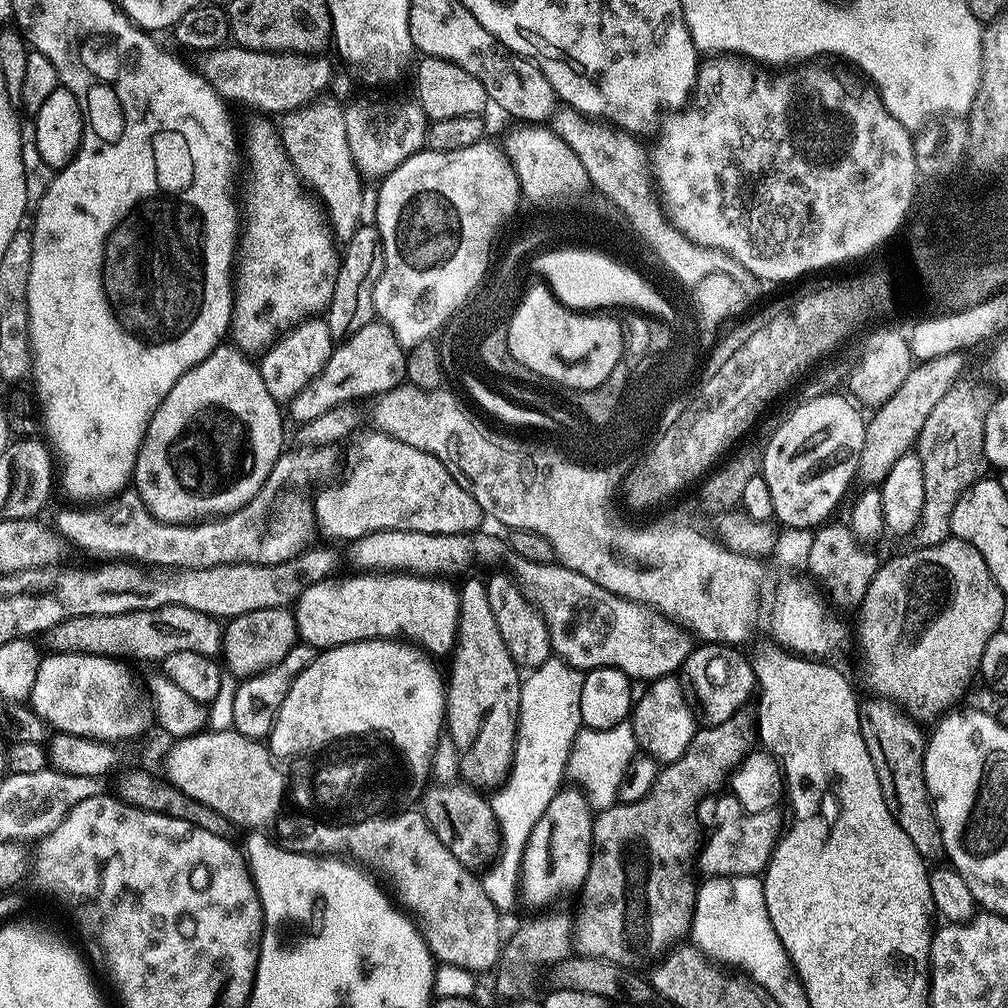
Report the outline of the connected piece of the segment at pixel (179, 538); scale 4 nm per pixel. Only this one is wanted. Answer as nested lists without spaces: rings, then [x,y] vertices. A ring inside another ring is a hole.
[[[135,490],[118,492],[111,498],[97,503],[95,506],[76,506],[80,508],[68,508],[56,516],[55,531],[61,541],[73,544],[81,548],[88,556],[104,556],[109,561],[116,562],[123,558],[128,562],[135,562],[141,566],[163,566],[168,570],[182,568],[209,568],[219,564],[277,564],[294,558],[300,552],[294,542],[286,542],[286,536],[264,536],[264,532],[276,532],[276,530],[264,530],[260,524],[260,518],[264,518],[264,496],[253,498],[246,506],[242,506],[236,512],[230,512],[226,516],[218,516],[195,524],[167,524],[154,516],[148,509],[146,502]]]

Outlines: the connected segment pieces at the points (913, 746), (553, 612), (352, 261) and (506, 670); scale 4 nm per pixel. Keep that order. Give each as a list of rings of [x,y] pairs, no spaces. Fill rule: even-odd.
[[[887,698],[864,700],[860,706],[860,733],[870,750],[874,770],[878,770],[878,782],[894,814],[894,822],[906,830],[910,842],[914,844],[921,856],[931,858],[940,856],[944,850],[942,834],[936,821],[934,801],[928,794],[924,781],[925,733],[920,733],[921,725],[909,716],[899,704]],[[920,727],[920,728],[919,728]]]
[[[525,560],[522,567],[524,573],[518,576],[518,582],[544,615],[553,653],[569,667],[617,668],[633,682],[660,680],[683,669],[690,651],[689,637],[662,616],[614,595],[559,562],[535,564]]]
[[[361,223],[347,240],[348,249],[342,252],[334,294],[326,309],[328,329],[334,338],[347,338],[352,333],[362,330],[362,326],[373,323],[376,310],[372,301],[374,286],[379,282],[384,269],[384,247],[375,223]]]
[[[461,583],[458,591],[461,618],[458,641],[450,658],[452,678],[448,678],[446,682],[446,728],[452,737],[452,747],[456,750],[459,775],[477,790],[485,790],[484,788],[492,790],[507,780],[508,773],[512,769],[520,710],[522,672],[516,659],[510,654],[510,650],[506,650],[506,642],[502,642],[502,634],[498,630],[494,610],[490,610],[487,588],[480,592],[476,584]]]

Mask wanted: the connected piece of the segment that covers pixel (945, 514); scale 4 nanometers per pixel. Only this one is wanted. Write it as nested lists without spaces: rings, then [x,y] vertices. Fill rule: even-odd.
[[[954,386],[946,394],[946,398],[942,398],[942,402],[934,406],[930,418],[926,418],[926,426],[922,426],[920,431],[918,451],[926,486],[922,518],[914,533],[914,539],[920,548],[929,548],[949,539],[952,515],[954,506],[958,506],[958,498],[962,498],[962,494],[985,475],[984,418],[979,411],[968,412],[972,404],[968,401],[967,390],[960,387]]]

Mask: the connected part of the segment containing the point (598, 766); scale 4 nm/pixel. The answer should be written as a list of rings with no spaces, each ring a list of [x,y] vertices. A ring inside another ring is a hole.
[[[625,722],[610,730],[584,728],[576,735],[569,756],[567,775],[573,776],[585,792],[593,809],[603,810],[612,807],[620,799],[620,787],[629,766],[638,755],[635,730]]]

